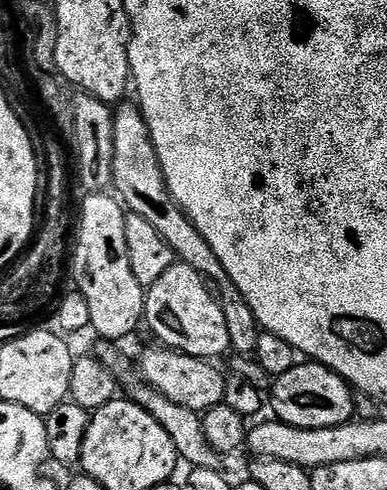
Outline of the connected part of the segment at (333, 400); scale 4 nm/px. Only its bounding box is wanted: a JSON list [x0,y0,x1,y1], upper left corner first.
[271,363,354,429]

